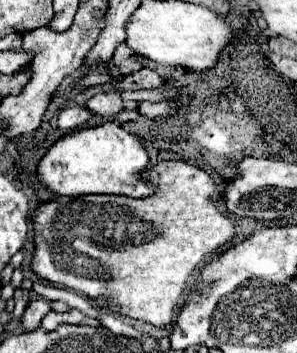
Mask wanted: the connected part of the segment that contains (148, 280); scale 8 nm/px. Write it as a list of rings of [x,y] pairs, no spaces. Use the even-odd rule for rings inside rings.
[[[158,161],[140,177],[154,185],[150,197],[82,195],[58,197],[40,205],[32,213],[34,255],[30,269],[38,279],[80,291],[90,299],[104,299],[114,313],[166,327],[178,317],[178,311],[184,305],[184,289],[192,287],[198,269],[236,235],[236,227],[218,211],[222,195],[206,171],[184,161]]]

